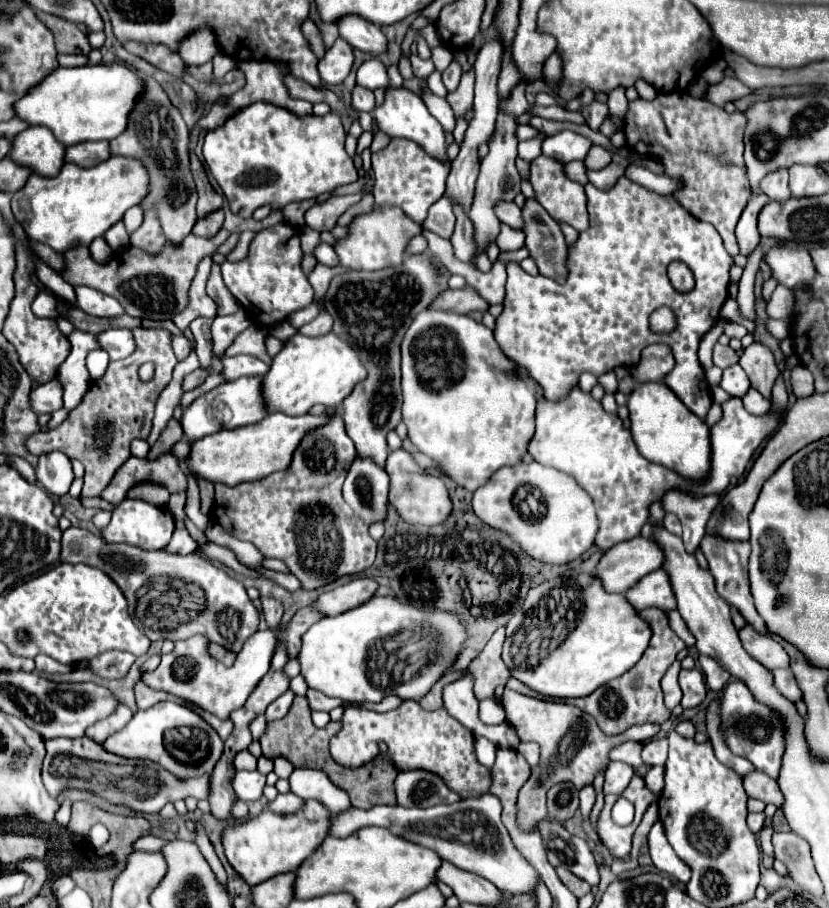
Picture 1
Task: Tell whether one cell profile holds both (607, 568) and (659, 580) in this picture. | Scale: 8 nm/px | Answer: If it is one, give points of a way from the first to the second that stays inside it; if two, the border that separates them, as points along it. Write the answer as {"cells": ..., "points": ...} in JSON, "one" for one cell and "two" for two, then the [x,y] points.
{"cells":"two","points":[[625,594],[635,583],[645,578],[649,573],[663,568]]}

